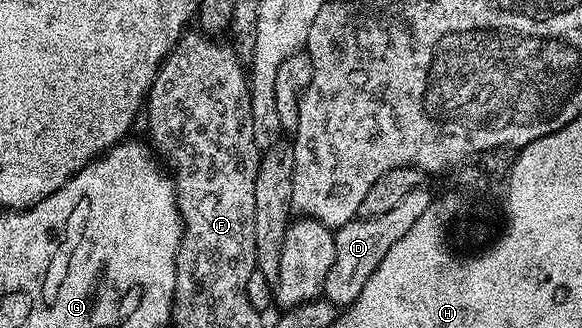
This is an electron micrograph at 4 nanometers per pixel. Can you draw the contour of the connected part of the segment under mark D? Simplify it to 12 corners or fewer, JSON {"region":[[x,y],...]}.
{"region":[[425,186],[396,209],[334,231],[322,295],[345,309],[384,253],[432,201]]}

